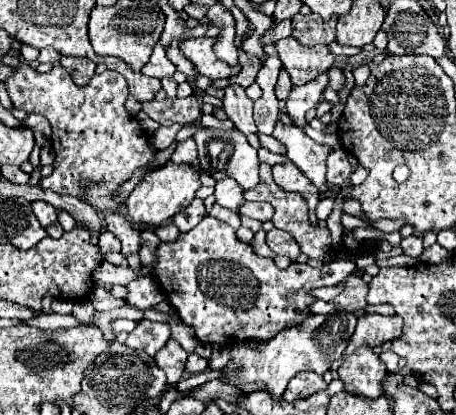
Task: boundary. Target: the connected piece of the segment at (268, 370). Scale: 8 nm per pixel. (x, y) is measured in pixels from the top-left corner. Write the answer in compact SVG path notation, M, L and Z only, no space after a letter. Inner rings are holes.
M337 311L331 315L309 315L301 325L287 327L261 347L247 347L237 345L231 349L229 363L219 371L223 381L261 381L265 385L265 391L279 399L283 391L287 389L287 383L295 377L297 371L315 371L323 375L331 369L331 363L335 359L341 359L349 337L355 329L357 317L347 311Z

